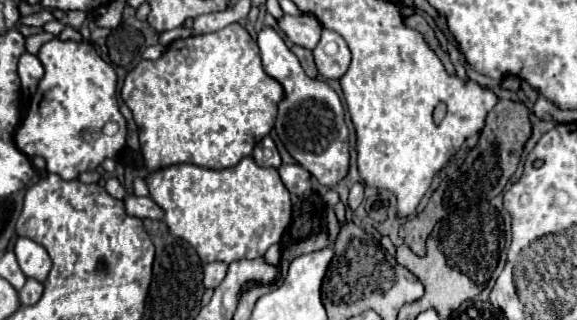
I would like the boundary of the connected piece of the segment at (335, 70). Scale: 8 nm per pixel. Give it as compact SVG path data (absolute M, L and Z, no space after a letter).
M323 29L321 41L313 49L313 55L319 75L323 75L325 79L339 79L349 69L351 63L345 39L331 29Z

